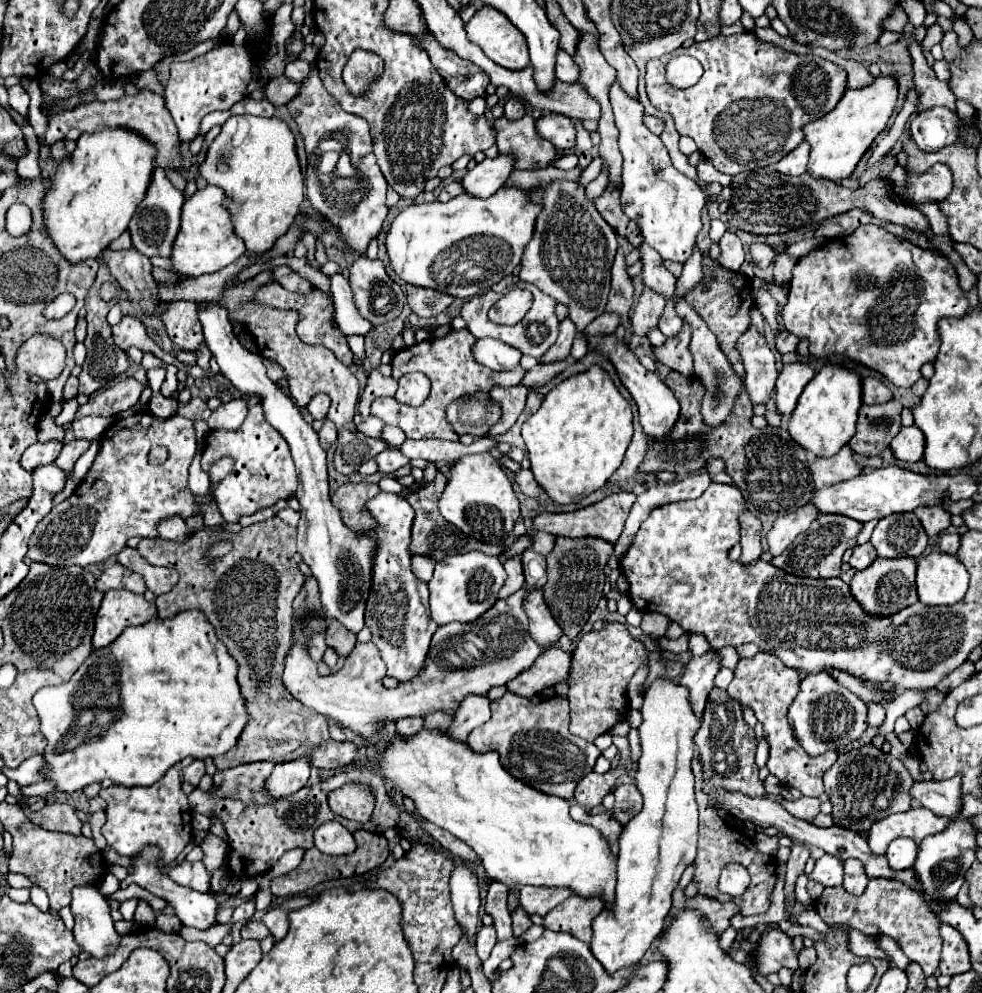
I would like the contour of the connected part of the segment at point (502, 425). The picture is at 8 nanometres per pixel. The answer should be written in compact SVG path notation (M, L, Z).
M523 384L509 386L509 388L501 388L501 386L493 386L491 388L491 398L495 402L499 402L501 410L503 410L501 420L489 432L491 438L495 438L499 434L505 434L515 424L515 420L519 418L519 414L525 410L527 392L529 392L529 388L525 388Z

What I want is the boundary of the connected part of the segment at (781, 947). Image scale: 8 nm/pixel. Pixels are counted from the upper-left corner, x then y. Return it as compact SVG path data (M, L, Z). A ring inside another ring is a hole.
M765 930L759 942L749 952L749 958L753 972L759 976L779 972L781 968L797 968L797 952L793 950L793 940L789 940L779 930Z

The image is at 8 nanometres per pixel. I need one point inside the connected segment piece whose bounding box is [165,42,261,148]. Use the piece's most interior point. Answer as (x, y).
(215, 81)

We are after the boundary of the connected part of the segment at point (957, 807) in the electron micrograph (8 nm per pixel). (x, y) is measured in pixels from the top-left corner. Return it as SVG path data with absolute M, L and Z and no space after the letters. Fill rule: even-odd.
M949 778L939 782L915 782L911 788L911 796L921 802L927 810L937 816L949 818L949 822L961 816L961 778Z

